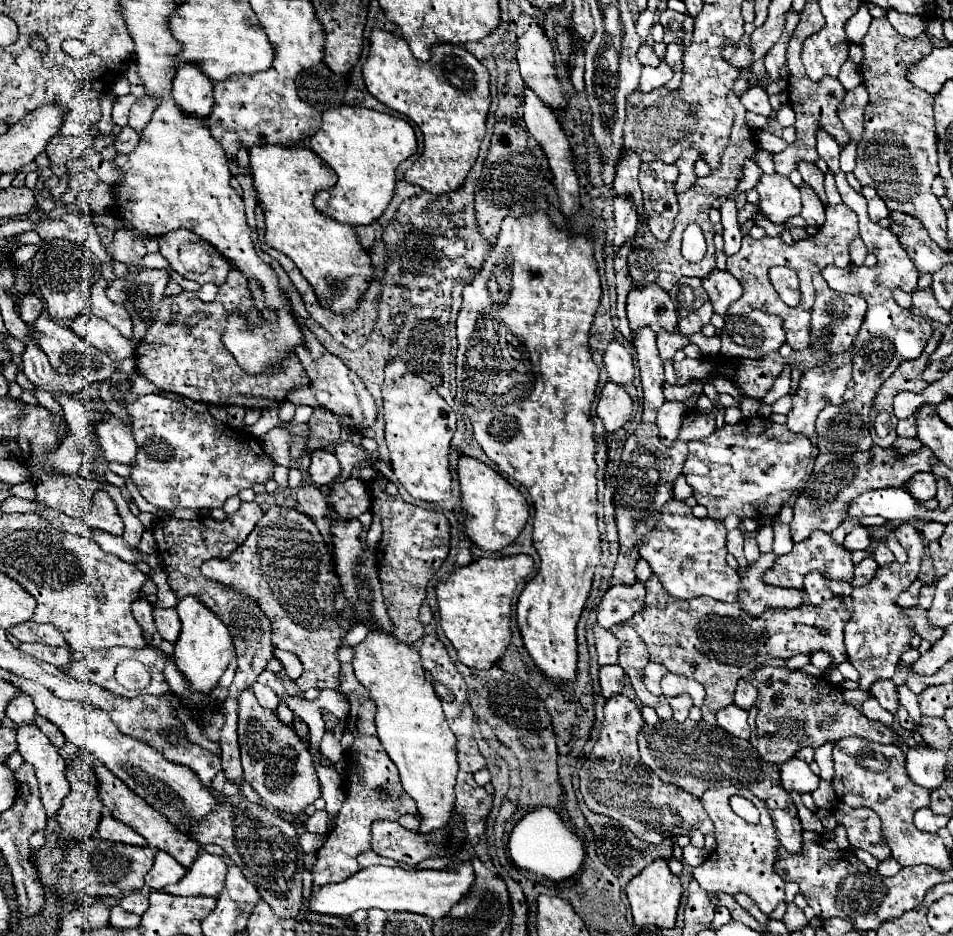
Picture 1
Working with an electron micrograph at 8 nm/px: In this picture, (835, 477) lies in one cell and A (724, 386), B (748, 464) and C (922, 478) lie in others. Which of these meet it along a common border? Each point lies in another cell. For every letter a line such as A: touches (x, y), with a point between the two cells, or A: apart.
A: apart
B: touches (806, 479)
C: touches (917, 472)

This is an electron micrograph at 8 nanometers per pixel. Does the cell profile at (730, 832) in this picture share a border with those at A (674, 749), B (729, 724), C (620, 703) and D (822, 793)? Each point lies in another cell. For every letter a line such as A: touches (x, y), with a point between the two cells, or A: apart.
A: touches (753, 795)
B: apart
C: touches (707, 815)
D: apart

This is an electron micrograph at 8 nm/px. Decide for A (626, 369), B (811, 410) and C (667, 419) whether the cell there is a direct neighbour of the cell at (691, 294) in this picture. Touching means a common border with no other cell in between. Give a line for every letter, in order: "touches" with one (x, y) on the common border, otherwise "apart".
A: apart
B: apart
C: apart

